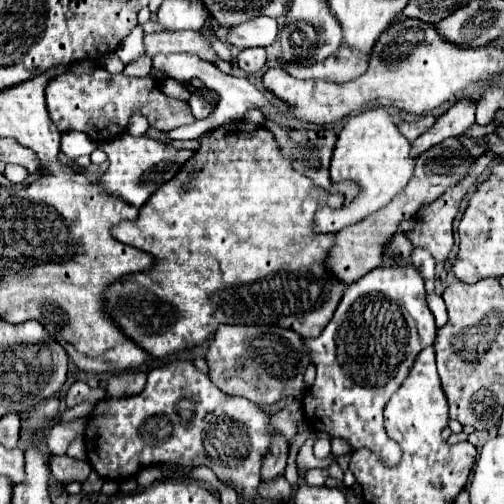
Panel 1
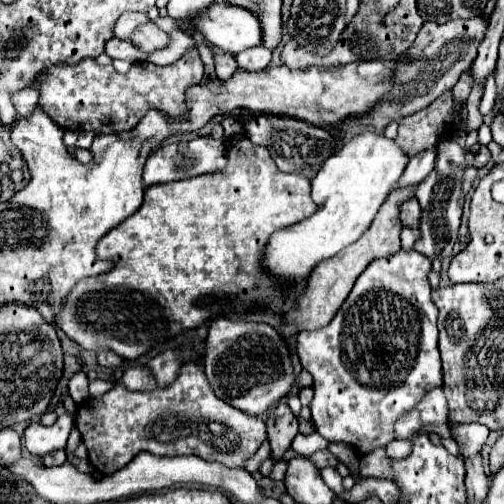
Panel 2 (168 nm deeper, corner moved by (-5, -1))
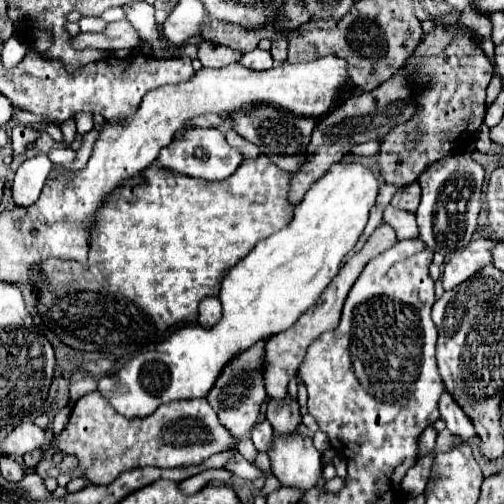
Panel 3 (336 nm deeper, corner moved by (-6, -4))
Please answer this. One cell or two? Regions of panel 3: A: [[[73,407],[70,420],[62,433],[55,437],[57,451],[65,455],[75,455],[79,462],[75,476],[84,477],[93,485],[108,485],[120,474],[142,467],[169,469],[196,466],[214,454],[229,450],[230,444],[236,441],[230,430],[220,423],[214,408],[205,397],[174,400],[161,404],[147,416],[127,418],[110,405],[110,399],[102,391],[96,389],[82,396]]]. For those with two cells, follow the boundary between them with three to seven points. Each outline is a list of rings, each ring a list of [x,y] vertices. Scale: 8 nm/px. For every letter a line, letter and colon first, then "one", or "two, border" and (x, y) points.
A: one

